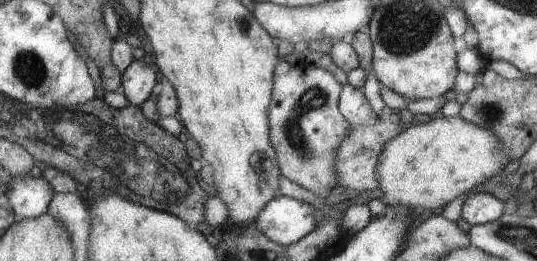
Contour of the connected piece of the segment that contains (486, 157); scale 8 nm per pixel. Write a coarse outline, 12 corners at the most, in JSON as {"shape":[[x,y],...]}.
{"shape":[[436,114],[382,147],[384,204],[438,212],[502,173],[498,136]]}

